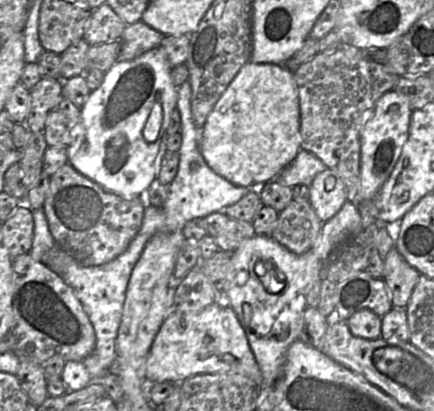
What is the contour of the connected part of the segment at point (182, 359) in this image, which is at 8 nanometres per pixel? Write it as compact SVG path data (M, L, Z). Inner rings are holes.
M214 302L199 313L169 313L151 345L146 361L147 380L177 384L197 374L243 375L252 380L259 391L262 382L261 370L250 348L245 330L230 305L220 306Z

